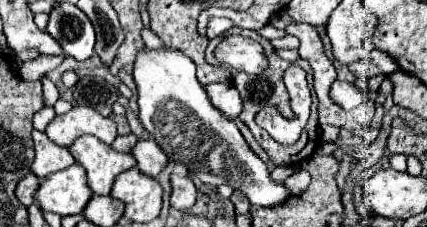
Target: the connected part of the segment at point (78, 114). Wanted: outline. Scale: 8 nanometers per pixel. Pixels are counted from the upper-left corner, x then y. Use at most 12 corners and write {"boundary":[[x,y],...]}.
{"boundary":[[89,106],[55,116],[45,134],[59,146],[83,134],[111,144],[117,128]]}

